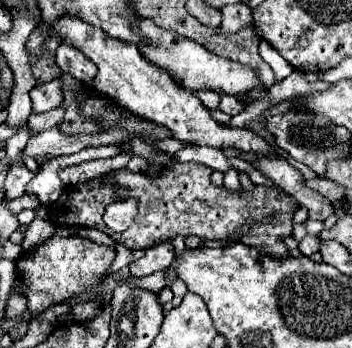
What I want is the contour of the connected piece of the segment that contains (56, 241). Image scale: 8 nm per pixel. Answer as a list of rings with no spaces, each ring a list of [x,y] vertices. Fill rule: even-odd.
[[[69,226],[57,227],[55,235],[49,237],[43,245],[19,257],[17,273],[27,283],[25,297],[29,301],[29,309],[33,311],[33,315],[37,315],[51,305],[67,301],[73,295],[83,295],[97,289],[99,279],[107,273],[113,259],[113,247],[103,247],[89,239],[83,239]]]

